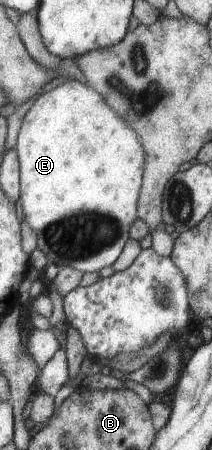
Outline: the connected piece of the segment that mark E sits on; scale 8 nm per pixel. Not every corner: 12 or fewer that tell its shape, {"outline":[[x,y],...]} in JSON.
{"outline":[[99,91],[27,112],[21,199],[51,265],[120,257],[147,154]]}

